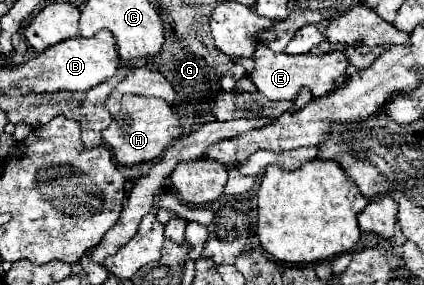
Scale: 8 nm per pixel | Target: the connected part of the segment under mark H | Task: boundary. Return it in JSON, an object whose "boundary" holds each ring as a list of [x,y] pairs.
{"boundary":[[[134,95],[125,97],[121,111],[115,115],[115,122],[103,130],[103,140],[107,146],[111,146],[111,152],[121,166],[135,166],[141,162],[157,160],[173,144],[173,140],[181,138],[181,134],[179,116],[169,102],[163,98]]]}

